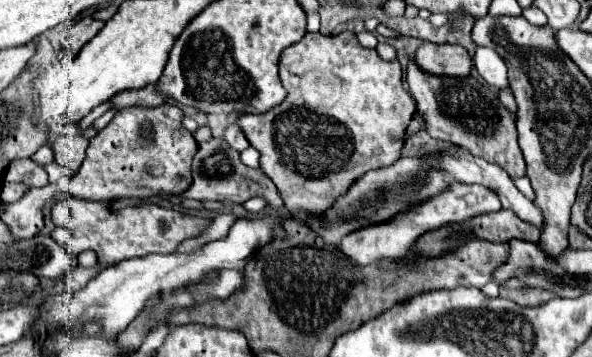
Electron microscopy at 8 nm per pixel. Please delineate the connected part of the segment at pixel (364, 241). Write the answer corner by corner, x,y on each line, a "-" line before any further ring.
453,180
447,190
443,190
441,194
437,194
425,202
409,206
407,212
399,212
397,216
393,216
393,220
381,222
381,224
371,224
367,228
359,228
359,230
347,234
341,240
339,248
345,256
357,260
359,264
371,264
371,262
387,258
387,256
403,258
411,252
417,238
421,238
423,234
449,226
449,224
467,222
467,220
487,214
487,212
497,212
499,208
501,208
501,202
489,188
483,188
481,184
461,184
461,182

